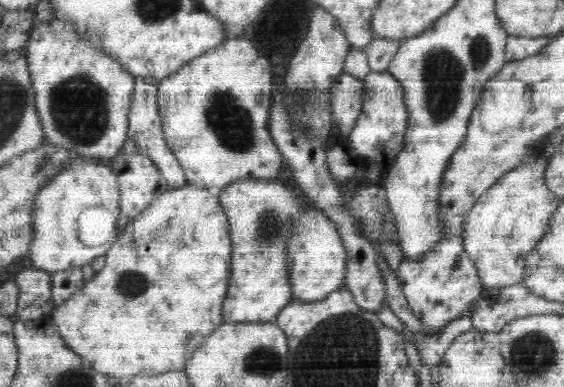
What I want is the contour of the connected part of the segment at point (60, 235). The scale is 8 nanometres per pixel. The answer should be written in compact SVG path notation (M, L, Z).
M75 157L37 192L33 208L33 242L25 255L29 267L52 274L85 266L96 256L105 255L119 234L115 223L119 216L119 183L110 165Z

